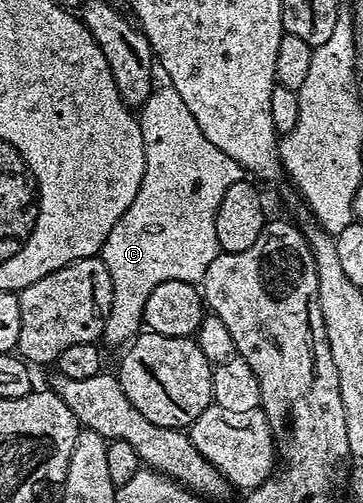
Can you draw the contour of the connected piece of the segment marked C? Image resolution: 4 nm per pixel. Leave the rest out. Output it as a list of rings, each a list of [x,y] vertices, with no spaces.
[[[159,87],[152,88],[149,99],[138,110],[137,120],[143,136],[143,178],[137,187],[133,203],[129,203],[129,207],[121,215],[121,219],[117,219],[113,231],[109,231],[109,239],[105,239],[101,250],[101,260],[103,266],[107,268],[106,280],[111,281],[111,306],[105,309],[105,316],[101,321],[101,337],[102,340],[107,340],[109,344],[120,345],[120,347],[126,346],[140,332],[143,325],[145,303],[149,303],[149,295],[153,295],[153,287],[170,281],[202,282],[205,271],[209,271],[209,263],[213,263],[213,259],[221,252],[217,243],[217,227],[215,226],[215,216],[217,215],[217,207],[221,203],[221,195],[225,195],[225,191],[229,186],[244,180],[245,177],[245,170],[236,161],[229,159],[225,155],[225,151],[217,151],[217,147],[213,147],[213,143],[209,143],[209,139],[205,139],[205,134],[201,131],[201,127],[197,127],[197,119],[193,119],[192,112],[189,111],[189,107],[185,107],[185,103],[181,100],[181,95],[177,95],[175,89],[170,87],[164,87],[164,89],[159,89]]]

